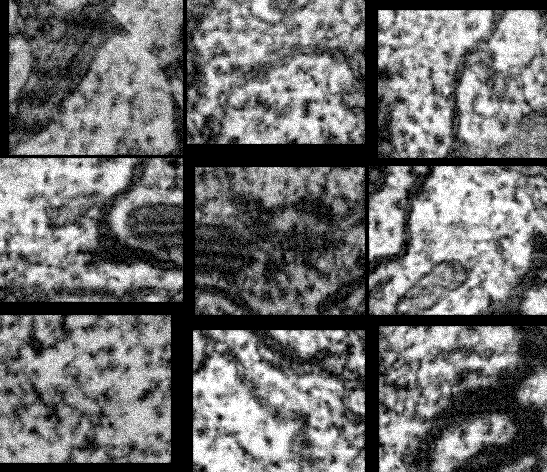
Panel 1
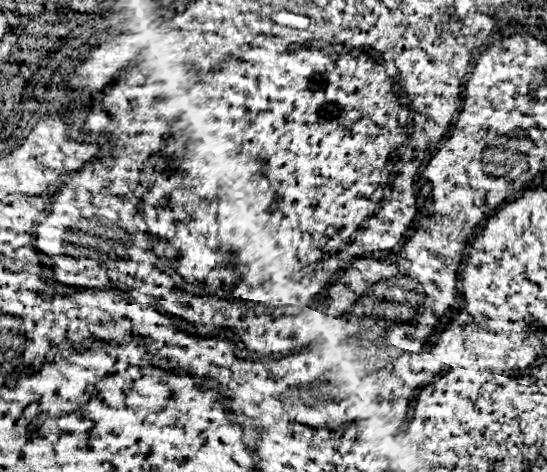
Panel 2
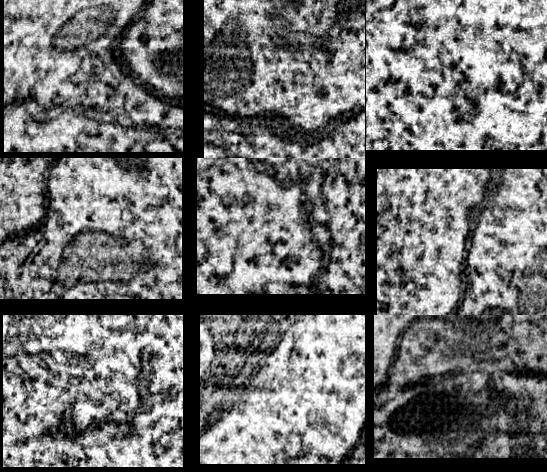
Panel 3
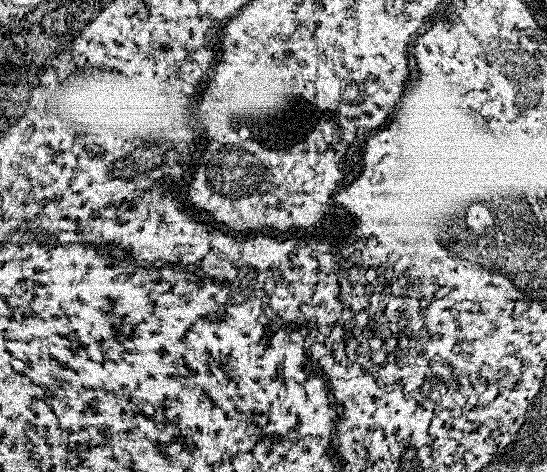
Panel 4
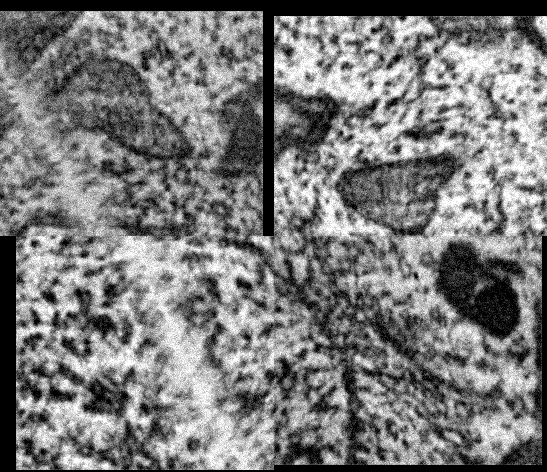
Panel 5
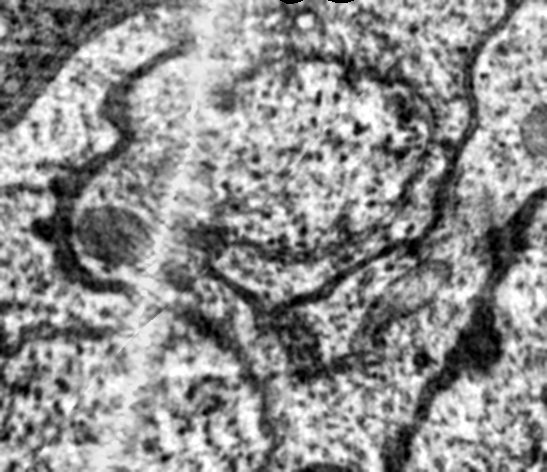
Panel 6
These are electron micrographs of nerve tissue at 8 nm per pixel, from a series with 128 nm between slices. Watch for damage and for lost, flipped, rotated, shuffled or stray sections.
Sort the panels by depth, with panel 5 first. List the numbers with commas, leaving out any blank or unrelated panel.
5, 4, 3, 1, 6, 2

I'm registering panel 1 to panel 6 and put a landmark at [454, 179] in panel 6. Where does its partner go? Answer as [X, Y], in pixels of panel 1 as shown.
[430, 199]

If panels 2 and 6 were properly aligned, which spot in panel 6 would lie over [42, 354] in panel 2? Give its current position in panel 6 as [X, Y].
[5, 367]

